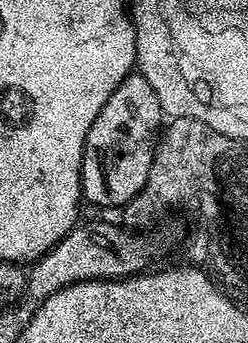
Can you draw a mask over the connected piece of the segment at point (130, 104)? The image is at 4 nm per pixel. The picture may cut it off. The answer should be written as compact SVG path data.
M139 72L128 74L103 104L87 132L81 161L81 193L86 203L124 208L147 184L158 134L163 126L159 96Z

